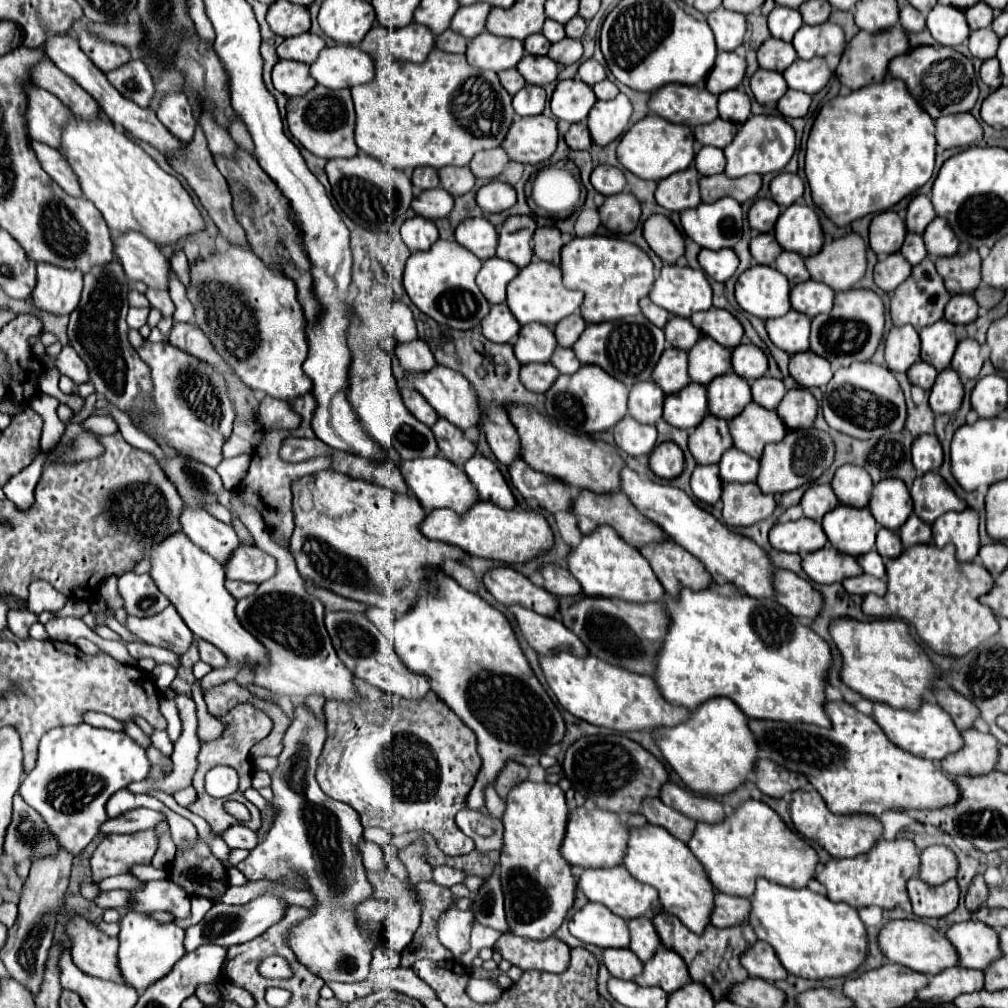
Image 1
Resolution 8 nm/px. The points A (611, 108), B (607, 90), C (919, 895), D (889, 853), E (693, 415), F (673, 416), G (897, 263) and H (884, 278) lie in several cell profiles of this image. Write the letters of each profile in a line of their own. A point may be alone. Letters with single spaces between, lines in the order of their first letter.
A
B
C
D
E F
G H

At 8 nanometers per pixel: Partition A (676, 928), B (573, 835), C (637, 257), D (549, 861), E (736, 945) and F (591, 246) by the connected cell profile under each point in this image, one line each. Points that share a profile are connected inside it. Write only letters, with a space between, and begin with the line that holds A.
A E
B
C F
D

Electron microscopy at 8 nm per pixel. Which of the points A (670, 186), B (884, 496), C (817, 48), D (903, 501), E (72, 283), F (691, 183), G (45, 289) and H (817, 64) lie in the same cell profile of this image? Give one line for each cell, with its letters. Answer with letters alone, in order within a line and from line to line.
A F
B D
C
E G
H

